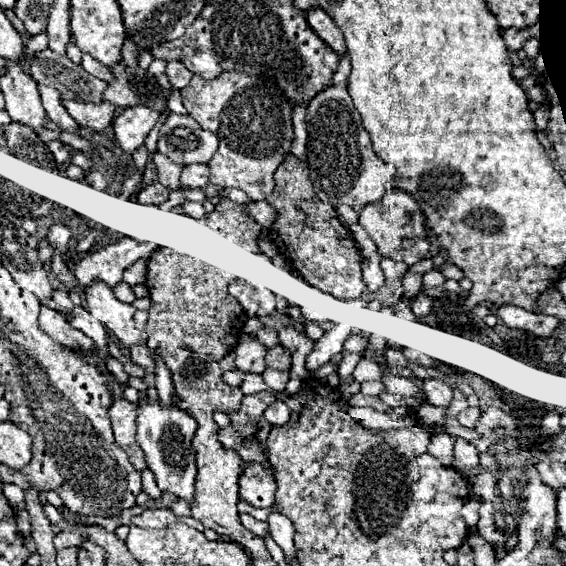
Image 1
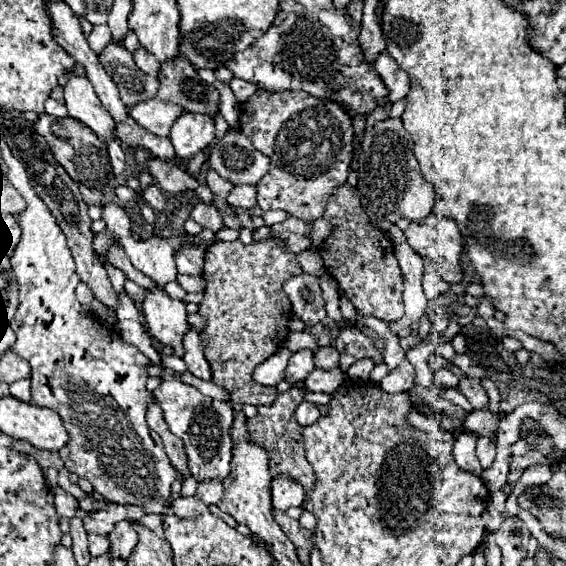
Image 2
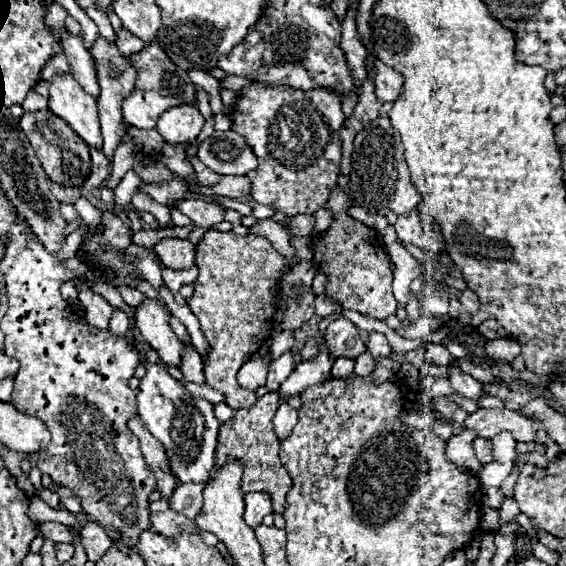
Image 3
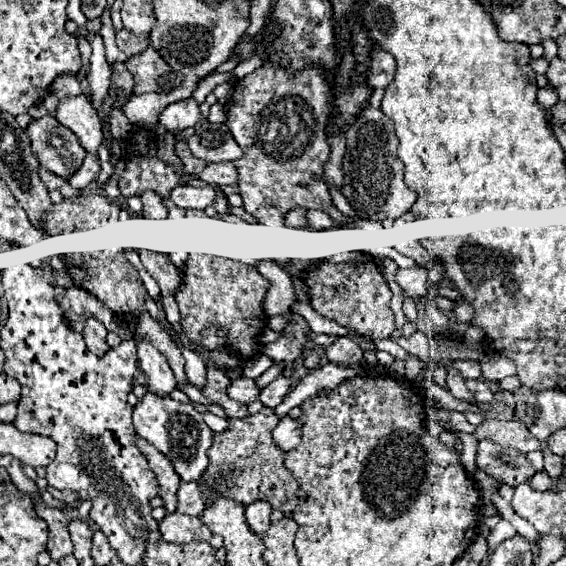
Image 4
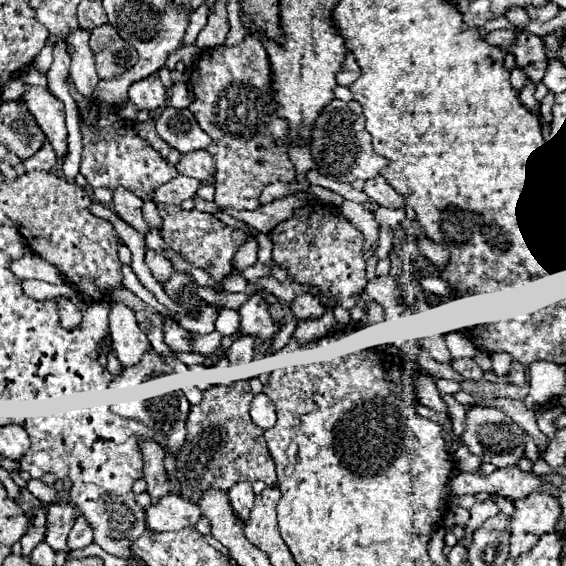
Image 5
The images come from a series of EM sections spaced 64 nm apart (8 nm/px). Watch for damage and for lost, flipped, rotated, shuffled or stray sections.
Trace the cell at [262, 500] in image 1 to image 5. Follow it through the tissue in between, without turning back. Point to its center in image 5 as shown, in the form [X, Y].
[242, 498]

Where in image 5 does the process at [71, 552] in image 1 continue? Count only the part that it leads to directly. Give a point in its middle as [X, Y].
[43, 556]

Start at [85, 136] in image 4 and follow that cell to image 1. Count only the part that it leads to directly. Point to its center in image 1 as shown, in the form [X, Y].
[23, 102]

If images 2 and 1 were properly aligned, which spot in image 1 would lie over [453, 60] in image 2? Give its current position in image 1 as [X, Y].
[394, 23]

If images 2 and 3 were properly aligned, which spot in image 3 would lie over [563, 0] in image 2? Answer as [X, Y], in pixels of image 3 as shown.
[559, 9]

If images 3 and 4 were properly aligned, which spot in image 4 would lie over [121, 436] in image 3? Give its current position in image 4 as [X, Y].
[123, 447]

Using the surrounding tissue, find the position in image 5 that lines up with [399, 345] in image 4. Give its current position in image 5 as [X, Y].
[371, 298]

